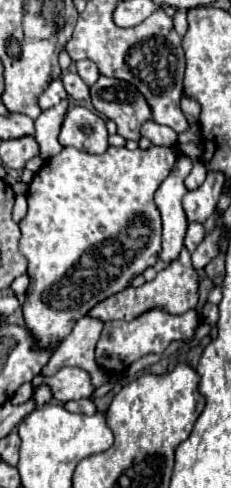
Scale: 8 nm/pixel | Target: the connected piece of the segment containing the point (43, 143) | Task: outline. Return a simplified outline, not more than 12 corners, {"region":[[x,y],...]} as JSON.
{"region":[[69,99],[43,110],[35,140],[43,160],[63,150],[57,136]]}

